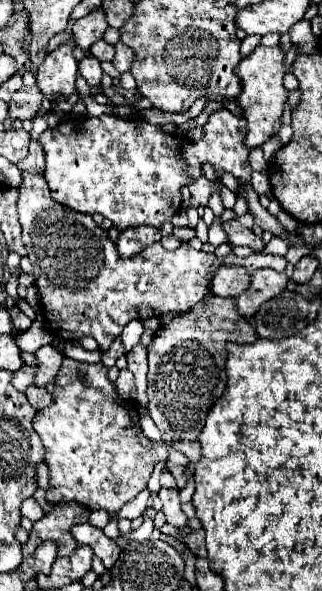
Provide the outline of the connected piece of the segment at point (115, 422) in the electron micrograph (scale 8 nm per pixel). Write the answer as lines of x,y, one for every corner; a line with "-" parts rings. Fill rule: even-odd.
64,357
56,377
54,403
36,413
34,431
46,447
46,463
50,467
48,501
52,505
78,501
90,511
104,509
112,517
146,487
156,463
168,461
170,449
184,453
190,463
202,459
200,441
158,441
152,443
152,447
144,447
140,441
138,407
134,401
126,401
118,395
116,385
108,379
108,367
70,357

